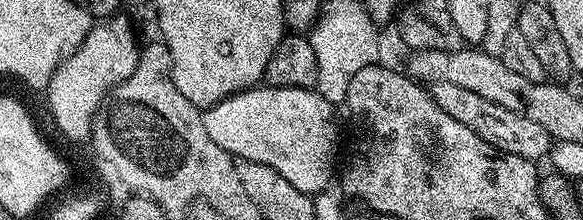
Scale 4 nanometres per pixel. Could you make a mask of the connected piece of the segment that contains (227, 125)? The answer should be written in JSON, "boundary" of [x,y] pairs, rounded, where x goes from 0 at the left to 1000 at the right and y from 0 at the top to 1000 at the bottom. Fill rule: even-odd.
{"boundary":[[[439,391],[386,445],[348,514],[355,618],[393,700],[412,723],[431,723],[441,741],[472,764],[489,818],[497,823],[513,868],[532,891],[557,859],[575,800],[575,482],[551,441],[539,405],[472,405],[467,391]]]}

